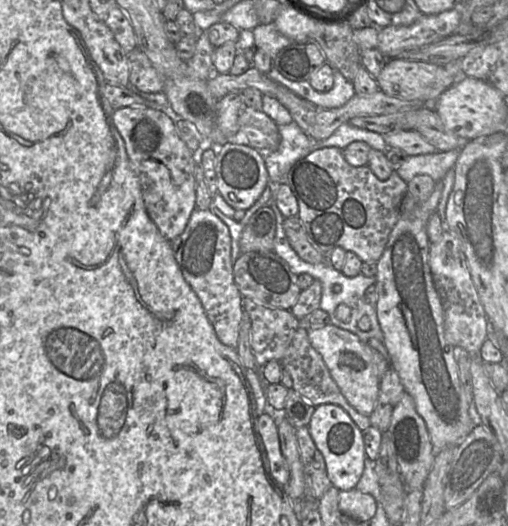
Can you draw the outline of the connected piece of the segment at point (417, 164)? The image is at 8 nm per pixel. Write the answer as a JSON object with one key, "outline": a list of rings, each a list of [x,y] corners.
{"outline":[[[459,150],[409,156],[394,172],[406,182],[418,175],[429,175],[436,182],[441,182],[446,173],[454,167],[458,156]]]}

